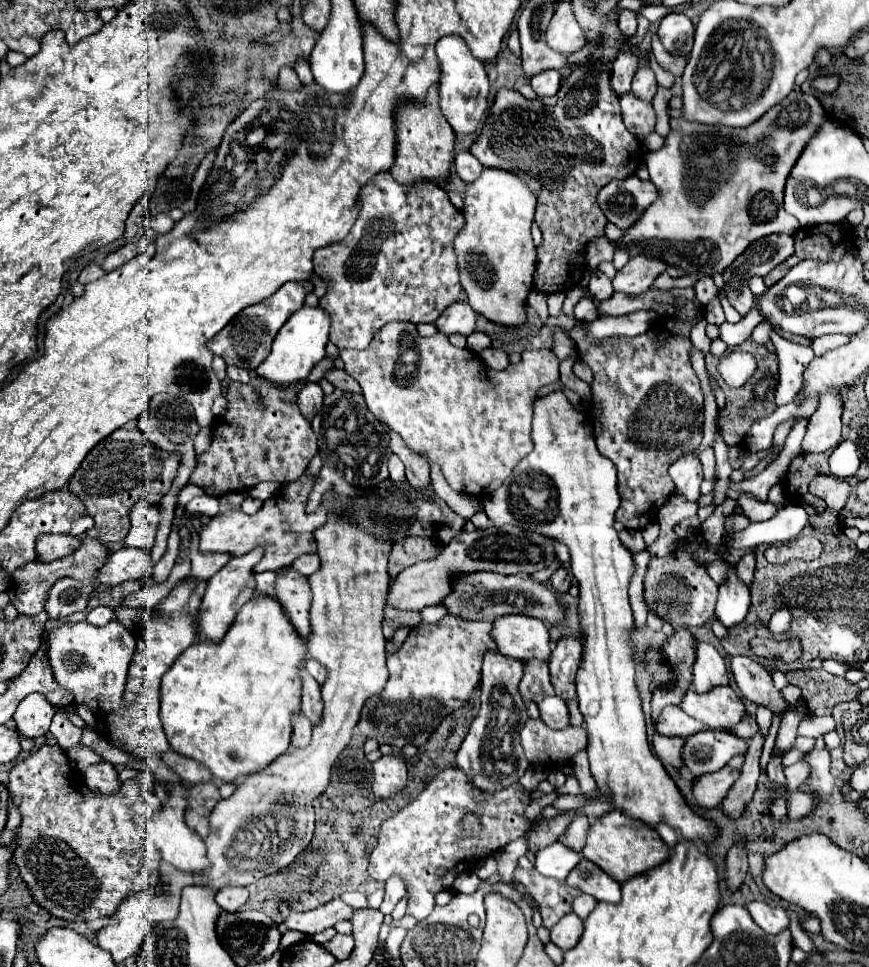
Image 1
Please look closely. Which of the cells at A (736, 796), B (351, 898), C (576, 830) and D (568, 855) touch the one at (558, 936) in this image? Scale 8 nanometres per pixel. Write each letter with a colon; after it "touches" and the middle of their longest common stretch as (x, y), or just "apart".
A: apart
B: apart
C: apart
D: apart

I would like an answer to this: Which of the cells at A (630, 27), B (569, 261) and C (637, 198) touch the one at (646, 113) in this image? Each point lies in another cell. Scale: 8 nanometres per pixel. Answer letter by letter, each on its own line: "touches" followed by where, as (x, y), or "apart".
A: apart
B: touches (624, 123)
C: apart

